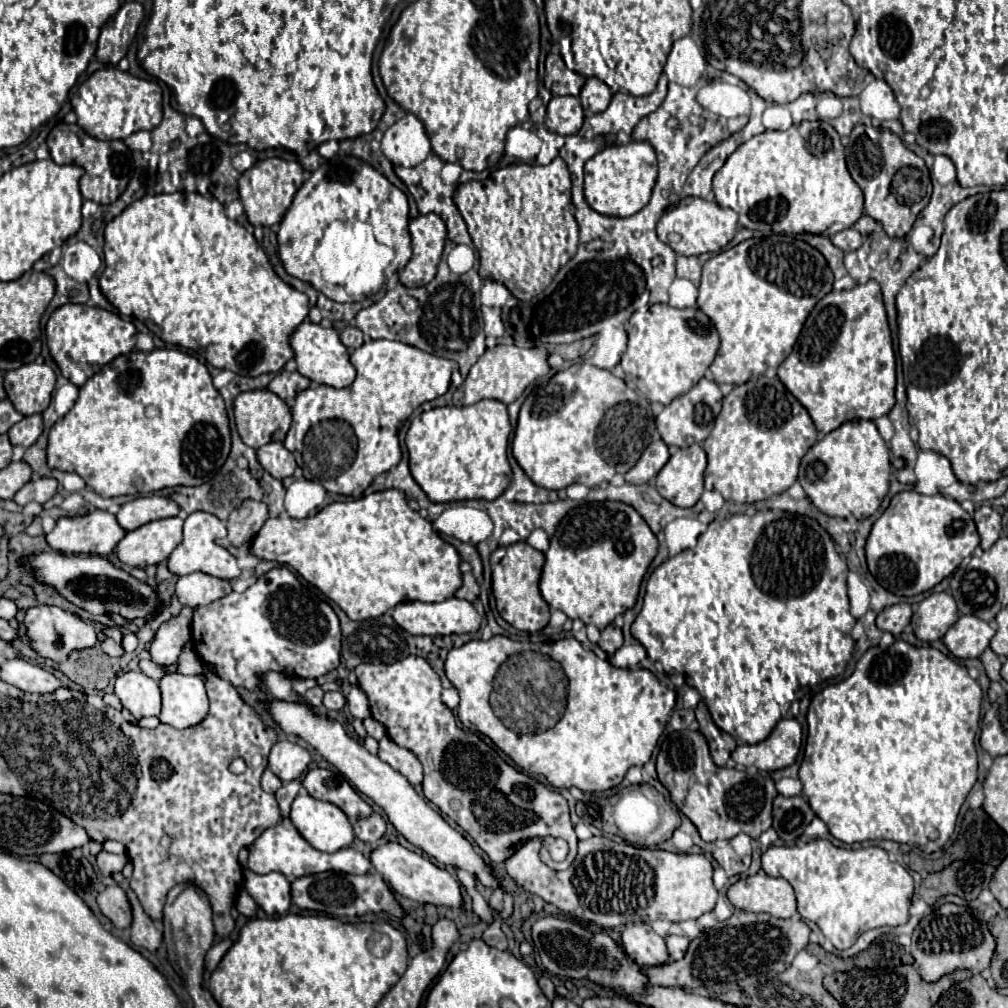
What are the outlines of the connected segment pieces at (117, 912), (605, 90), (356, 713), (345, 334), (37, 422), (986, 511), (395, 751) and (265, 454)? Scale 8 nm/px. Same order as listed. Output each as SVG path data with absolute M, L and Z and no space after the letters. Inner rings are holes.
M107 886L103 892L97 894L97 904L103 916L107 916L117 928L131 926L131 908L121 886Z
M587 78L585 86L581 88L581 94L579 94L583 108L589 110L591 114L603 112L609 106L611 98L613 98L611 88L605 82L601 82L599 78Z
M353 686L351 692L347 694L348 709L353 717L361 720L370 716L370 706L365 696L365 692L361 692L359 686Z
M347 326L345 330L341 330L341 342L349 348L349 350L355 350L359 348L365 340L363 340L363 332L355 326Z
M33 414L33 416L25 416L21 422L17 422L15 426L11 426L9 430L9 440L13 446L23 446L29 448L31 444L35 444L35 440L39 438L43 430L41 424L41 414Z
M983 504L975 510L973 518L975 518L977 530L979 530L979 536L981 536L981 548L983 550L991 548L995 544L995 540L999 538L999 532L1001 532L999 512L995 512L989 504Z
M381 738L379 740L379 754L381 754L379 758L383 762L391 764L395 770L399 770L409 780L409 784L413 784L413 786L421 784L423 768L413 752L393 744L393 740L389 740L389 738Z
M269 442L257 450L259 464L273 476L273 478L287 478L293 476L297 464L293 454L281 442Z

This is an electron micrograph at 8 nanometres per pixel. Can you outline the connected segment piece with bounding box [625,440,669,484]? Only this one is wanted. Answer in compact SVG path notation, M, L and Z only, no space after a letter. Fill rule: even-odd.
M655 440L649 448L641 454L639 462L625 474L625 482L629 484L645 484L657 476L657 472L667 464L669 450L663 440Z

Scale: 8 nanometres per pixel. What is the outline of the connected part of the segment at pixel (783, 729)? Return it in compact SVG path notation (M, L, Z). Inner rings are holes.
M795 718L781 720L775 730L759 744L739 744L731 758L743 766L755 766L765 772L791 766L801 748L801 724Z

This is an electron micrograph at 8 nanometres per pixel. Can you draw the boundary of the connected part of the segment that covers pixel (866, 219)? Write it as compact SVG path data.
M863 214L863 216L861 216L857 222L855 222L855 226L853 226L853 228L855 228L855 230L859 230L863 238L867 238L867 236L869 236L869 234L875 230L875 226L877 226L877 222L875 222L871 216Z

